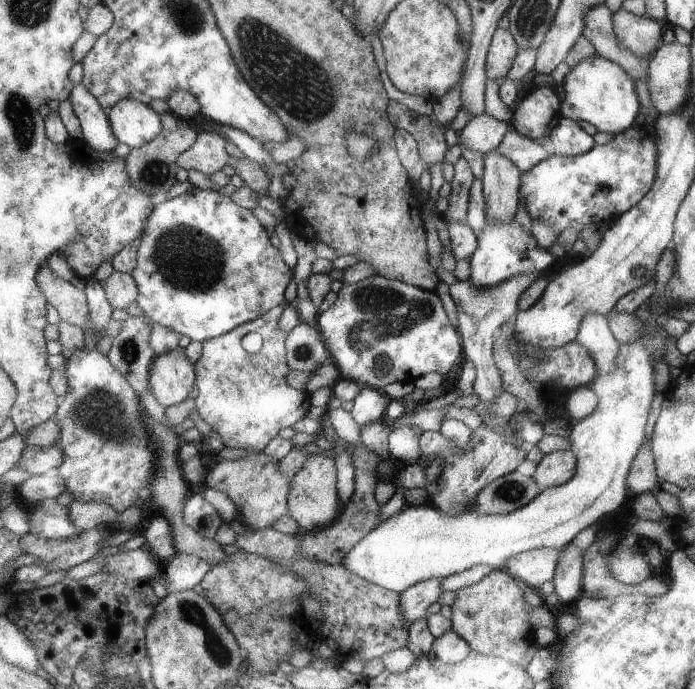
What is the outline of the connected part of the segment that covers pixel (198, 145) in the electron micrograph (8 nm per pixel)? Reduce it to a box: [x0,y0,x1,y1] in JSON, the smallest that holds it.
[177,131,232,176]

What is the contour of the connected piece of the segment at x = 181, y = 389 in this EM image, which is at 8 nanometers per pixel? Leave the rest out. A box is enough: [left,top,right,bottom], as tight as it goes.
[150,349,196,409]

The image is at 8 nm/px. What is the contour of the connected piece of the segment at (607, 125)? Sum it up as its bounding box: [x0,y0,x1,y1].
[560,54,642,135]

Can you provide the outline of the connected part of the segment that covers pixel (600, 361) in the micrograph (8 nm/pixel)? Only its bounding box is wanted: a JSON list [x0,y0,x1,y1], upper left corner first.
[576,313,621,375]

